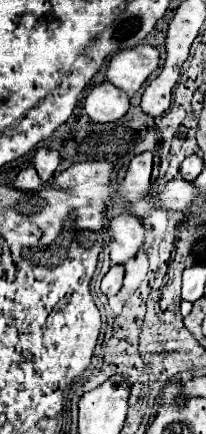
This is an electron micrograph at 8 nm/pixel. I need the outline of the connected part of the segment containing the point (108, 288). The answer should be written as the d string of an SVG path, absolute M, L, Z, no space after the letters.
M114 264L114 266L106 272L106 276L102 278L102 292L104 292L108 298L114 296L114 294L122 288L122 278L124 278L124 266Z

